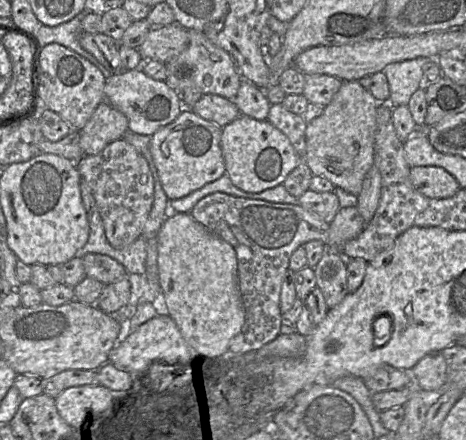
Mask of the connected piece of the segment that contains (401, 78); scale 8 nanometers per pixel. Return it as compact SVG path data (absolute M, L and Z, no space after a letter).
M418 57L410 60L391 63L383 69L382 72L387 77L390 92L388 104L392 108L397 106L407 106L412 94L420 87L423 87L423 66L430 59L435 58Z

